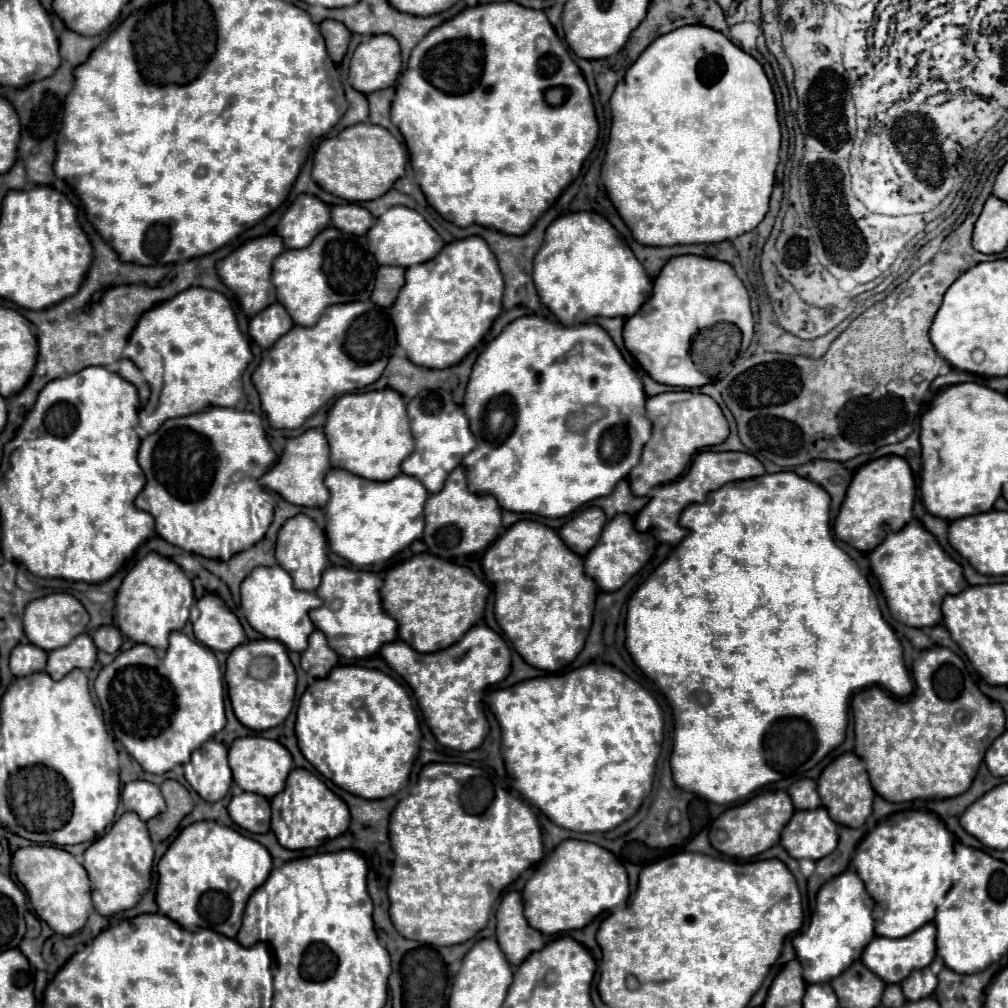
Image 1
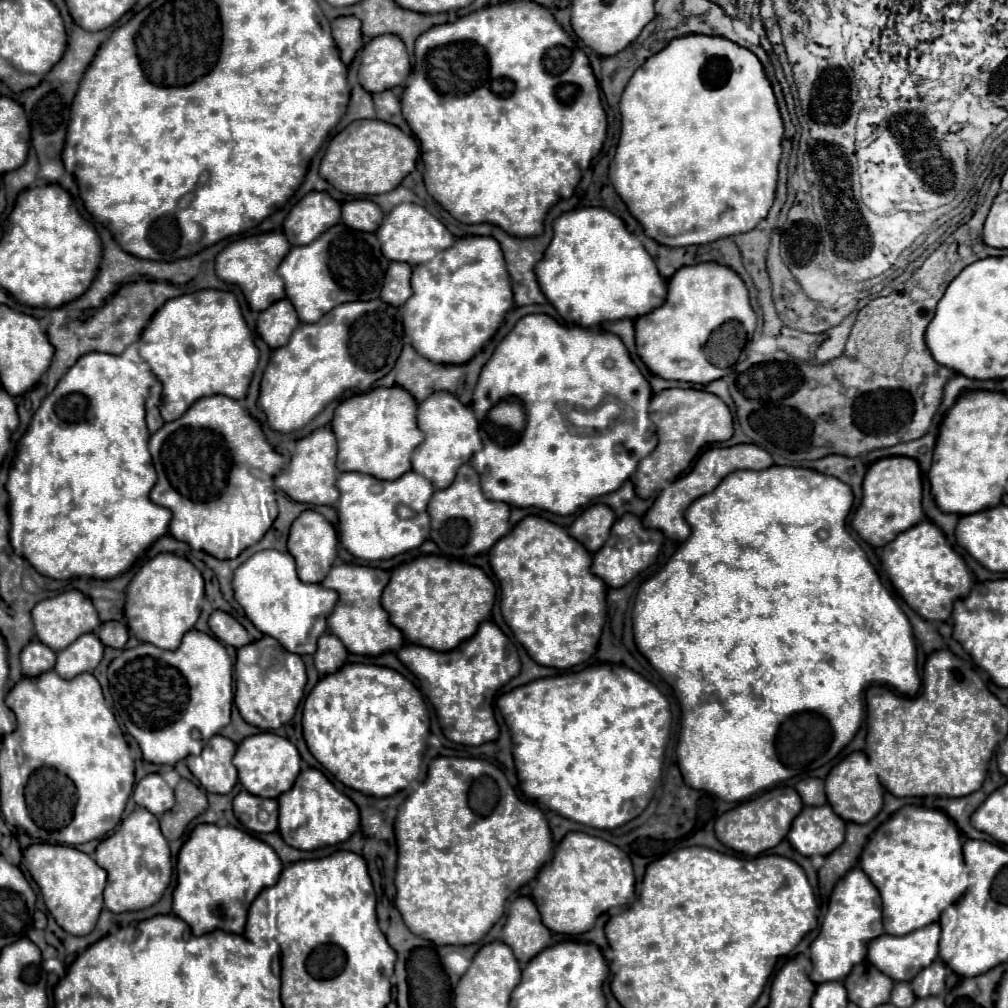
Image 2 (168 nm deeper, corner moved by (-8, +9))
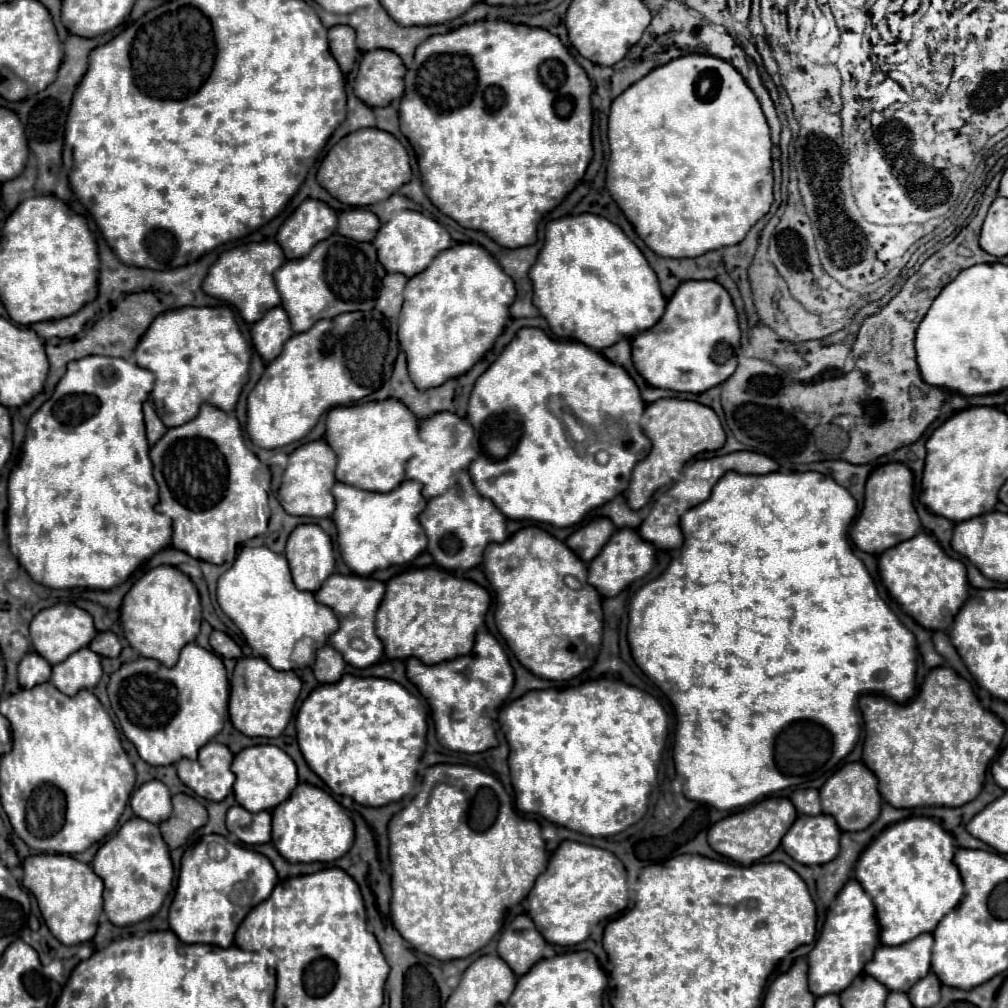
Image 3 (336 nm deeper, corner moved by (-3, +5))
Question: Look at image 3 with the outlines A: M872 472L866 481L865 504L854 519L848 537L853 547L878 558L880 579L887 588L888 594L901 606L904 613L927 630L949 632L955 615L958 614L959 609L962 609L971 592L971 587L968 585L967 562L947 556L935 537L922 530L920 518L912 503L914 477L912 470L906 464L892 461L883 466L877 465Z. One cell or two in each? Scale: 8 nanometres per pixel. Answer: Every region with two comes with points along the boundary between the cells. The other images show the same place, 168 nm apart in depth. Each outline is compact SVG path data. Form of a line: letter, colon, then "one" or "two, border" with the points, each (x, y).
A: two, border (921, 530), (914, 536), (892, 545), (877, 557)

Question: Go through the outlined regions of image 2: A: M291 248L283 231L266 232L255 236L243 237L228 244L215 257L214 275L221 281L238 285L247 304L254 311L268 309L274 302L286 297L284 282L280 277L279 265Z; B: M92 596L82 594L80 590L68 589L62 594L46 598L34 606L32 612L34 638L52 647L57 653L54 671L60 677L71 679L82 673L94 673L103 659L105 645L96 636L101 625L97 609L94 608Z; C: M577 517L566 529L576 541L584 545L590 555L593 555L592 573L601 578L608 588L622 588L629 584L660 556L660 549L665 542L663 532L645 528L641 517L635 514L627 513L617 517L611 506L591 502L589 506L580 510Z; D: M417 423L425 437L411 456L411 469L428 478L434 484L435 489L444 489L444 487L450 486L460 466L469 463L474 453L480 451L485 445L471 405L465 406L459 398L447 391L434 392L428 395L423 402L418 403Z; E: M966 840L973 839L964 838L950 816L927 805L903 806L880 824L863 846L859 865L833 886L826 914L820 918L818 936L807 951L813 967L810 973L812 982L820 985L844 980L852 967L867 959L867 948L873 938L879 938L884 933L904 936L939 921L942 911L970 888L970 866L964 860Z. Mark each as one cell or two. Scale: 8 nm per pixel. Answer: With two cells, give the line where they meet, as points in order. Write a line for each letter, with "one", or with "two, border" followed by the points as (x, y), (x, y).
A: one
B: two, border (95, 633), (93, 631), (81, 633), (69, 645), (57, 653)
C: two, border (617, 517), (612, 522), (606, 541), (593, 555)
D: one
E: two, border (858, 866), (879, 893), (882, 927), (885, 932)

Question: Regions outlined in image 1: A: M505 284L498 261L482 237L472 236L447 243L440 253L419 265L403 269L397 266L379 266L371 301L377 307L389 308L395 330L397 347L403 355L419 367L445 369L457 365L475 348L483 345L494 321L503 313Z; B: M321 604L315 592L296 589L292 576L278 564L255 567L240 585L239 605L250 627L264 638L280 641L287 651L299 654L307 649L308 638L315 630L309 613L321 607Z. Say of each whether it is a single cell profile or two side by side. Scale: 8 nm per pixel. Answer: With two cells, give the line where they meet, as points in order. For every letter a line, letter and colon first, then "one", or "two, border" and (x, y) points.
A: two, border (405, 270), (403, 284), (399, 288), (391, 308)
B: one

